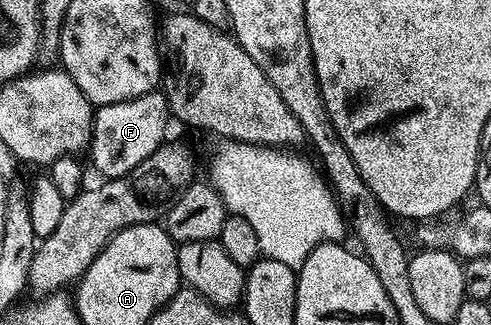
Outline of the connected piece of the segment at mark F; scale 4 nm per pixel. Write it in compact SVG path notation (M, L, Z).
M159 90L146 92L132 100L98 105L95 108L89 153L91 152L91 160L100 172L100 177L124 176L145 162L153 150L164 144L167 120L169 121L169 105L166 95Z

